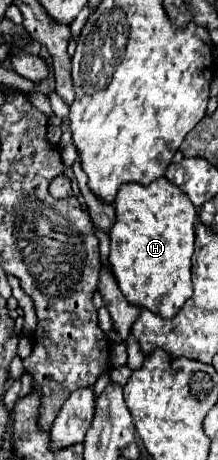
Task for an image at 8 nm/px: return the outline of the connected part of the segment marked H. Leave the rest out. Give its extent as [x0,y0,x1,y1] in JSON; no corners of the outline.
[111,179,197,317]

